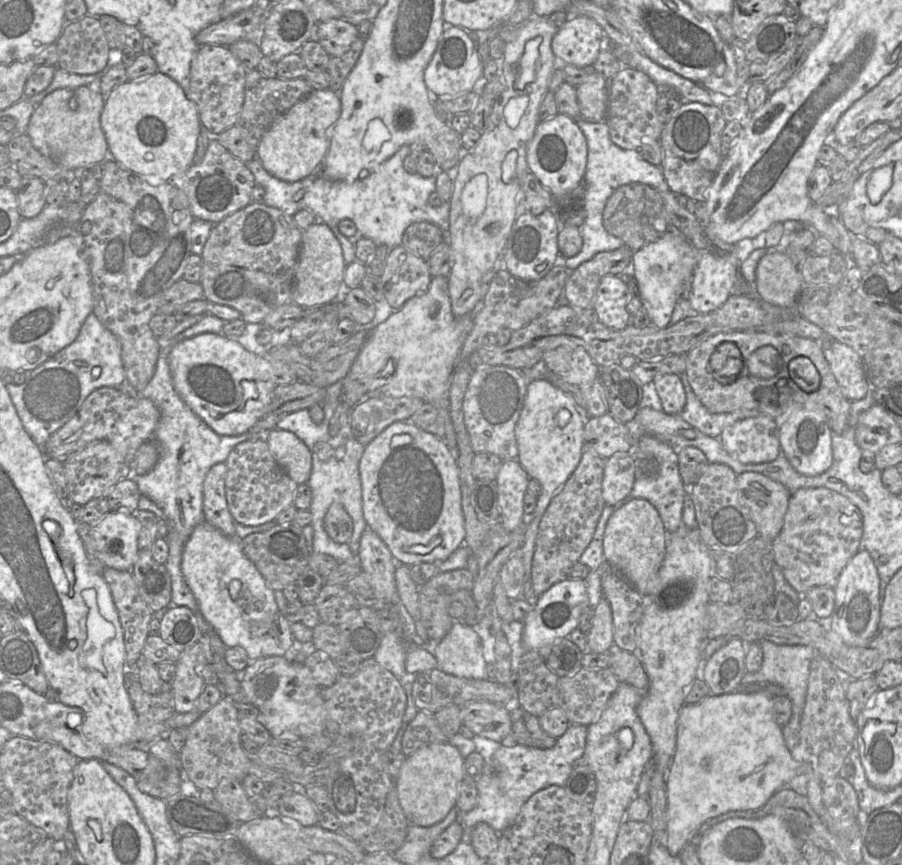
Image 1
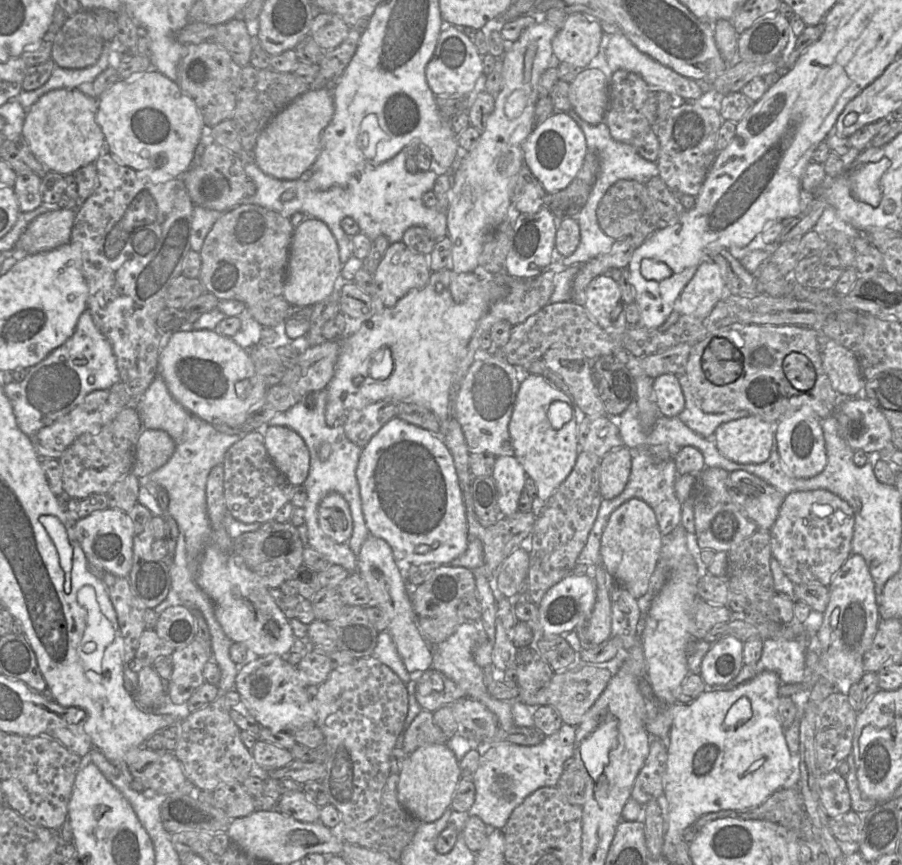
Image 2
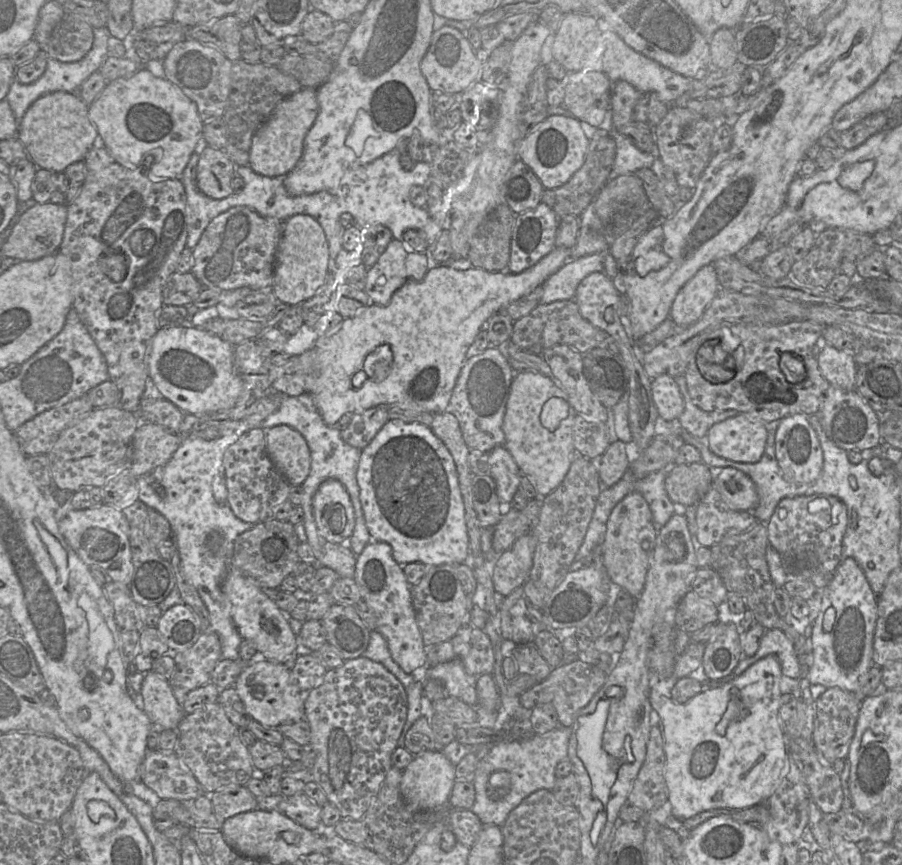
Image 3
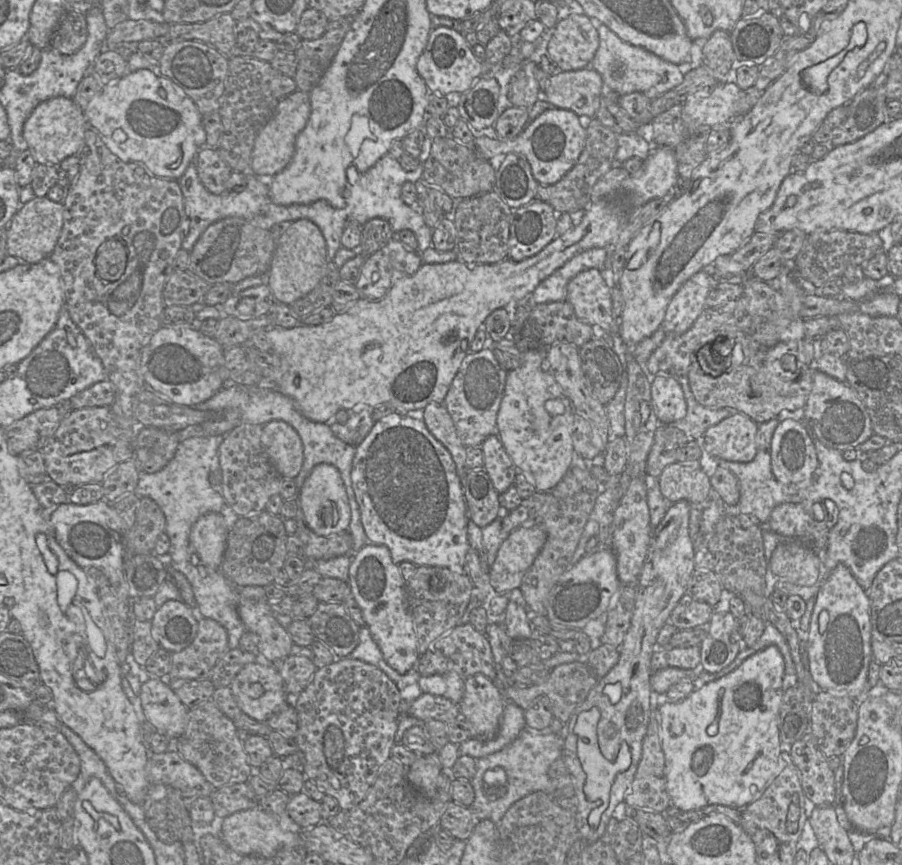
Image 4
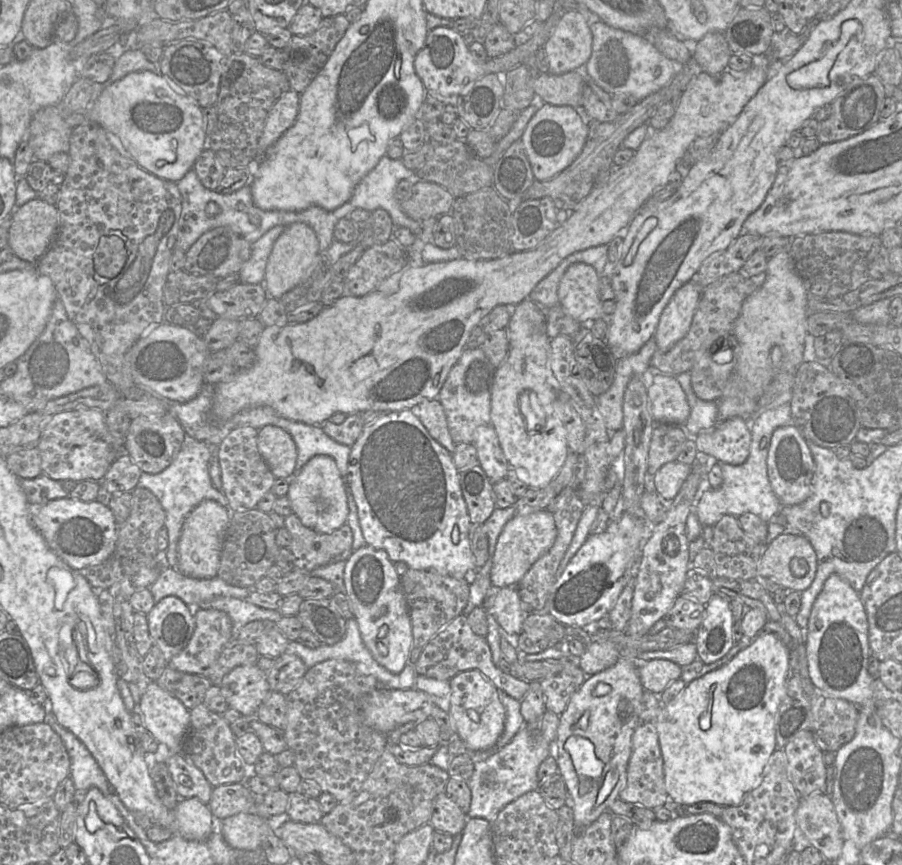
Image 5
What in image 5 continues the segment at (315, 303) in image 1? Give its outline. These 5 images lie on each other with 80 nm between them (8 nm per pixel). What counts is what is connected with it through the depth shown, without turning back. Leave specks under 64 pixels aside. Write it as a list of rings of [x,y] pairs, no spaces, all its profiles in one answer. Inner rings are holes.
[[[295,222],[286,226],[275,241],[266,266],[264,287],[268,296],[279,300],[285,293],[299,285],[310,274],[319,253],[318,238],[309,225]]]

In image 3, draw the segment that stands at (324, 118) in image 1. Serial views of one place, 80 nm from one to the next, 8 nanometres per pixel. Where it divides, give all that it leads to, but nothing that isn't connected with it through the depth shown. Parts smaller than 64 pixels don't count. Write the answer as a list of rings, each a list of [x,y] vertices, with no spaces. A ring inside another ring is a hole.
[[[302,88],[286,97],[258,128],[252,138],[249,156],[249,166],[254,172],[266,177],[283,178],[294,169],[302,156],[304,139],[318,115],[316,90]]]

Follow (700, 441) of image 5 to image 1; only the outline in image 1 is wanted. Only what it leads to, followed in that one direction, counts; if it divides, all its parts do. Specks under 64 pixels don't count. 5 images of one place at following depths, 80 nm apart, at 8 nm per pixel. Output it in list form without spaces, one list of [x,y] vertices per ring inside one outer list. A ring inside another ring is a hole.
[[[767,415],[738,420],[722,431],[719,440],[744,465],[771,462],[781,451],[780,423]]]

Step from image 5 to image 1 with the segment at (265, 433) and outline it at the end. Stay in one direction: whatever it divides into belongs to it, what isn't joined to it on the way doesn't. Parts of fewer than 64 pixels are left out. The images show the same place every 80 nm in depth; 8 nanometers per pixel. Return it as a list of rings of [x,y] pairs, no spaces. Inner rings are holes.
[[[278,428],[267,433],[267,444],[276,462],[298,485],[306,484],[312,472],[312,453],[306,444],[290,431]]]

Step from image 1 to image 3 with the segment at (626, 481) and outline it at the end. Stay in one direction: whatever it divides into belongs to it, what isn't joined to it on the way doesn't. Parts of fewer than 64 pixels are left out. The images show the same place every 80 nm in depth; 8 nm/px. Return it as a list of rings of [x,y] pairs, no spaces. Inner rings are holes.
[[[613,439],[601,456],[599,478],[602,487],[610,487],[617,483],[629,469],[629,454],[633,451],[629,445]]]

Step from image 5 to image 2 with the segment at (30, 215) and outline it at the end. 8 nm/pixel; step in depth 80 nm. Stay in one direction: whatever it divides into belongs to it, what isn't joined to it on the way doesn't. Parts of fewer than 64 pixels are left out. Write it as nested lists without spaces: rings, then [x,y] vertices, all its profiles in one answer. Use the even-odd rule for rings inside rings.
[[[60,208],[37,216],[30,222],[15,244],[14,251],[17,254],[13,257],[24,257],[26,255],[47,252],[69,243],[75,219],[75,211],[69,208]]]

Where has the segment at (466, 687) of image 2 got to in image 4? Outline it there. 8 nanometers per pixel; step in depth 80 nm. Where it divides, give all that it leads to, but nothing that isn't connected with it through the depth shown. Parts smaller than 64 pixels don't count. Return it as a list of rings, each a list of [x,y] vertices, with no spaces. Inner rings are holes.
[[[455,672],[420,676],[418,686],[422,693],[440,696],[459,704],[464,693],[464,680]]]

